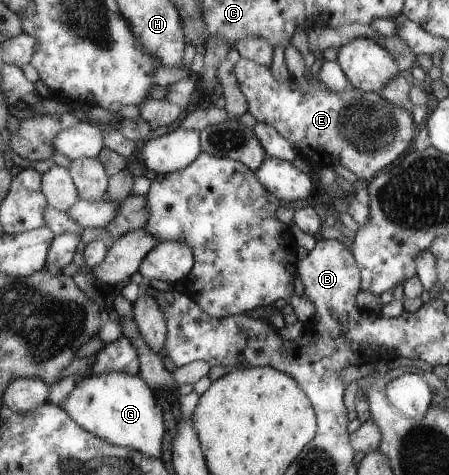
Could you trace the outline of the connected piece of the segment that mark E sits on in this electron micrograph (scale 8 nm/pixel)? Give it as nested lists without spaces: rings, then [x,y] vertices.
[[[244,58],[235,65],[235,76],[242,95],[247,101],[249,114],[256,120],[274,126],[278,133],[286,138],[300,156],[315,168],[342,165],[353,172],[359,180],[374,179],[374,174],[392,164],[410,146],[417,126],[412,111],[387,102],[378,93],[366,93],[350,84],[344,91],[332,91],[320,80],[306,80],[300,84],[290,76],[289,80],[278,80],[272,74],[270,65],[260,65]]]

